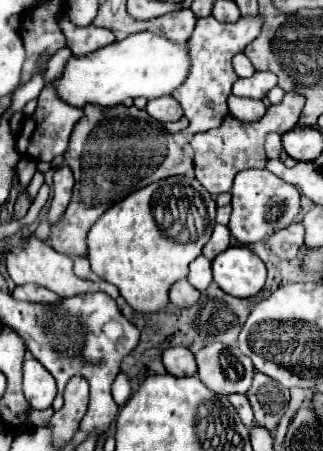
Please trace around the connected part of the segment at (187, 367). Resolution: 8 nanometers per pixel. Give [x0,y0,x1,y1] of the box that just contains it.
[162,347,196,377]

